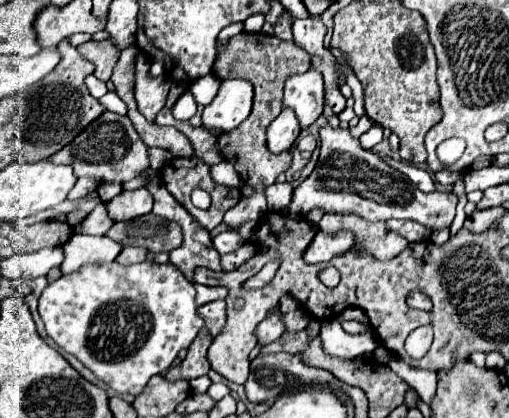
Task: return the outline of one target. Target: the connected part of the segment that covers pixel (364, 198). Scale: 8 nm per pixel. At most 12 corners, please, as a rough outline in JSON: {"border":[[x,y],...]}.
{"border":[[319,128],[285,214],[451,226],[453,190],[421,192],[349,130]]}

